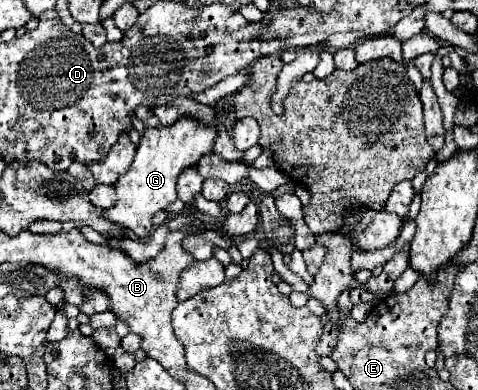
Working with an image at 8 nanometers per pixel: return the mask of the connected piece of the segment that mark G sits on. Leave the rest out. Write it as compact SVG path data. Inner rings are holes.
M180 116L176 124L168 128L148 128L142 134L134 162L116 182L118 200L112 208L104 210L104 216L116 224L124 224L134 230L140 240L146 240L154 226L152 216L162 210L166 204L176 200L176 178L182 170L192 168L200 162L202 156L214 152L216 142L216 124L202 124L192 116Z

